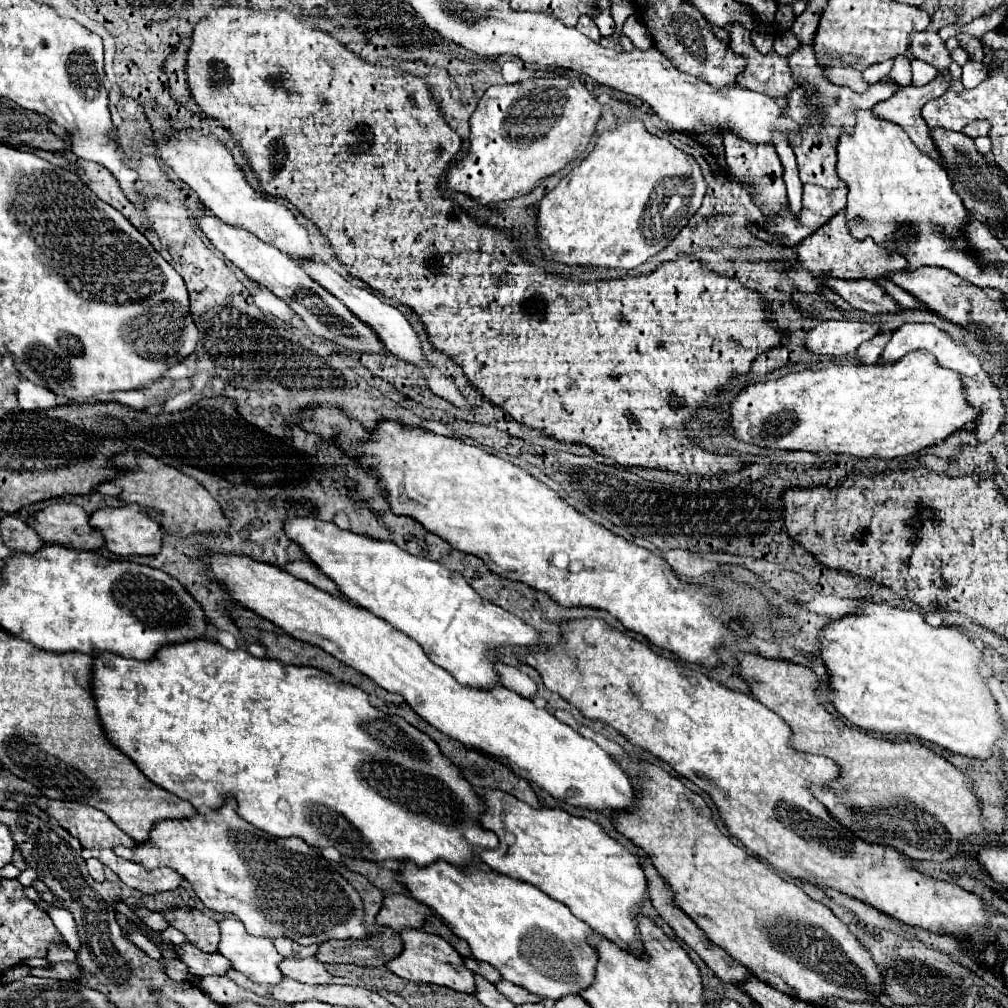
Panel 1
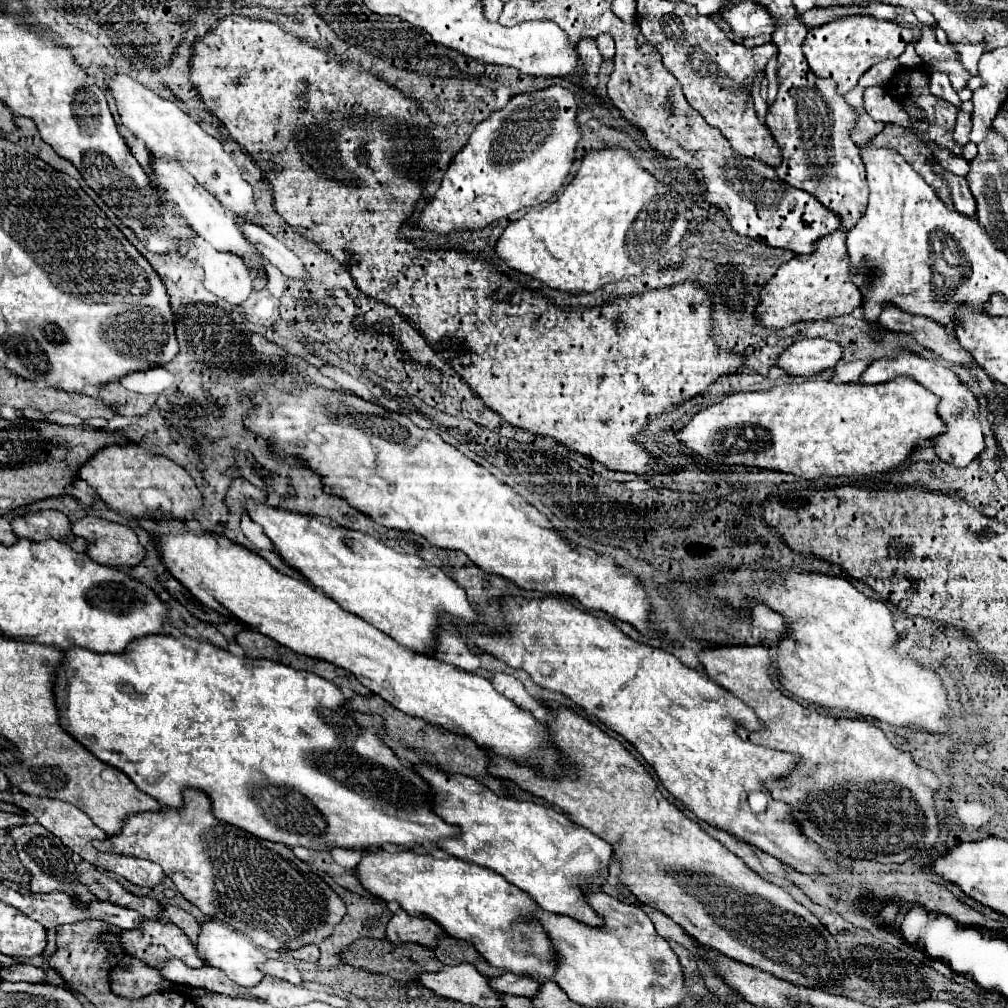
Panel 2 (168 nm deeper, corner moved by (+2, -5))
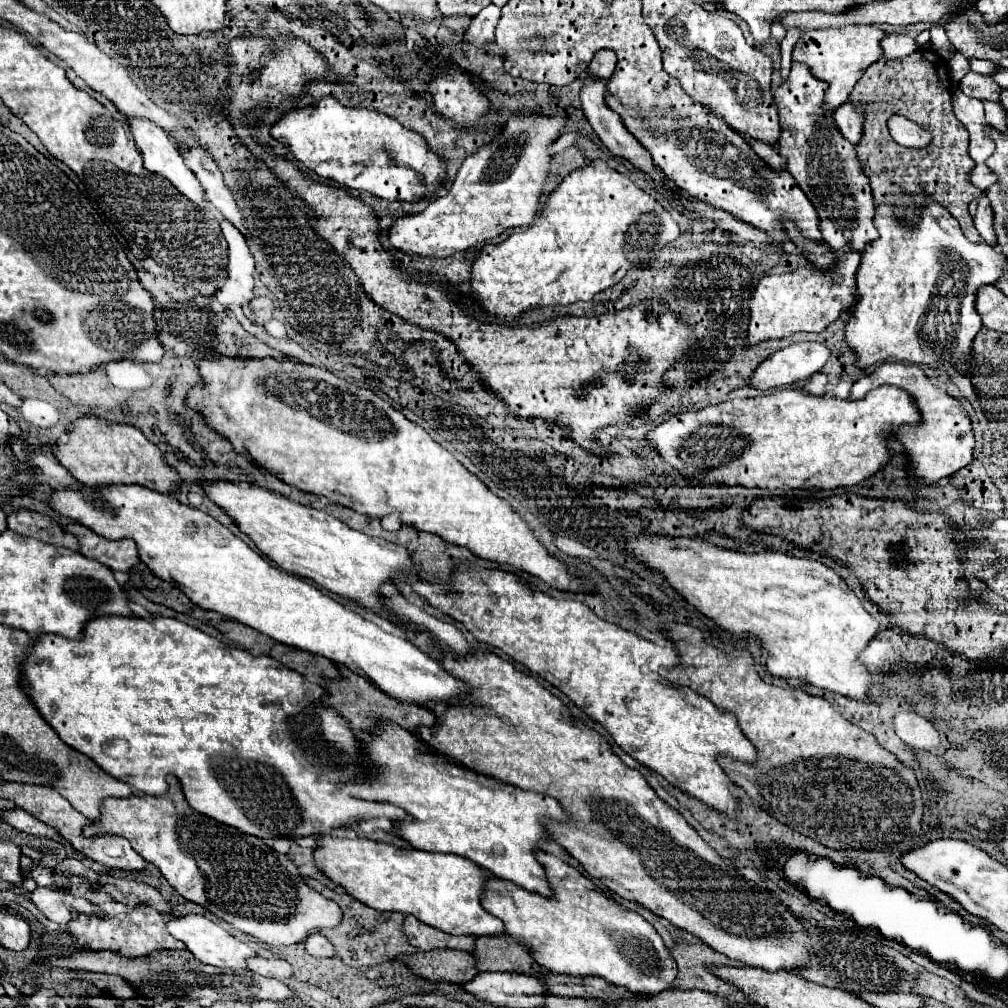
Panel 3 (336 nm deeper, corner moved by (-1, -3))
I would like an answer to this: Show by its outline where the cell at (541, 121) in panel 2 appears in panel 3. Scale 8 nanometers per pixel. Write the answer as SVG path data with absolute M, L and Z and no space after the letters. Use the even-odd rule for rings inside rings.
M536 114L510 116L508 126L490 144L482 146L476 154L464 160L446 196L432 200L426 206L426 210L416 216L412 214L412 216L404 216L392 222L390 232L388 232L390 244L396 250L402 250L406 254L416 254L422 258L448 258L460 250L468 250L470 246L492 240L508 228L530 226L540 208L540 190L546 182L550 164L552 164L552 156L548 154L548 148L560 136L562 128L564 128L564 116L556 116L556 118L548 118L548 116L538 118Z

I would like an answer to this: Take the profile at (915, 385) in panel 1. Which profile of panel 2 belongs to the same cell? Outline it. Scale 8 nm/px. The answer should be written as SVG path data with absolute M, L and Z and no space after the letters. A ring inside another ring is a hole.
M897 376L889 382L881 382L881 384L863 384L863 382L847 382L847 384L837 384L833 380L805 380L801 384L781 384L775 386L771 390L765 392L739 392L739 394L731 394L725 400L721 400L719 404L707 406L705 410L697 412L691 422L679 432L679 440L685 442L691 450L695 450L697 454L705 456L711 460L711 464L715 466L733 466L733 464L743 464L743 466L757 466L757 468L765 468L765 470L781 470L781 472L791 472L799 478L805 480L813 480L819 476L853 476L853 474L873 474L873 472L883 472L883 470L891 470L899 464L903 464L911 450L915 450L915 446L921 440L933 440L935 436L945 432L945 422L941 422L941 416L937 414L937 396L931 394L929 390L925 390L925 386L921 386L915 378L909 376Z

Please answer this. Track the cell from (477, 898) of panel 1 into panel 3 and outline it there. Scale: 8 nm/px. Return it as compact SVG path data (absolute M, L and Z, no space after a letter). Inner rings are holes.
M328 834L316 840L314 864L334 884L374 910L412 914L420 922L454 936L496 936L504 932L502 920L488 914L480 904L486 874L468 858L414 848L404 850L358 836L338 838Z

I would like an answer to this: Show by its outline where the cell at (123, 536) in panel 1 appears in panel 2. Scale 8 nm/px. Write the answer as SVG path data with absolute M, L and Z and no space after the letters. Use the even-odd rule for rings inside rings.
M85 516L73 524L73 534L87 540L87 554L99 564L137 566L145 558L145 548L131 526Z

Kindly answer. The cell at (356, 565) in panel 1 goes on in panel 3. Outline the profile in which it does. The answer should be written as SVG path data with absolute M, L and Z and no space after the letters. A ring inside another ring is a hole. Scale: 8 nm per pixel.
M224 478L200 480L206 496L220 506L234 524L250 536L262 554L266 554L282 570L300 578L312 580L330 592L348 596L374 612L384 608L380 600L380 584L392 584L392 572L416 568L404 546L392 544L384 538L372 538L352 530L334 516L288 500L282 494L260 486L234 484Z

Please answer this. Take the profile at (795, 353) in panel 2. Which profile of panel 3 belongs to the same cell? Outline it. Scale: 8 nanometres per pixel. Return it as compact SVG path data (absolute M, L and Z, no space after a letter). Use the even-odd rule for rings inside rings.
M798 342L768 356L750 376L750 386L772 390L808 380L828 360L830 350L818 342Z

